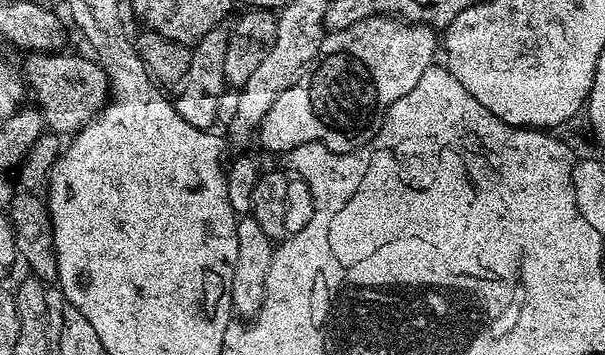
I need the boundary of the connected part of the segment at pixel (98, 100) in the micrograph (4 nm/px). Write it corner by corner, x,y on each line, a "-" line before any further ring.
35,52
26,61
24,77
34,88
34,97
47,126
59,135
73,135
85,127
108,104
110,80
97,60

